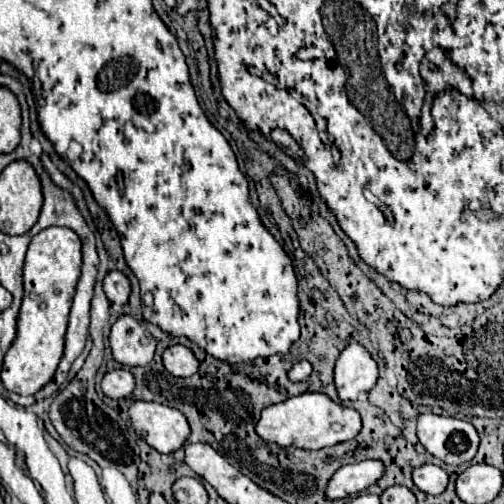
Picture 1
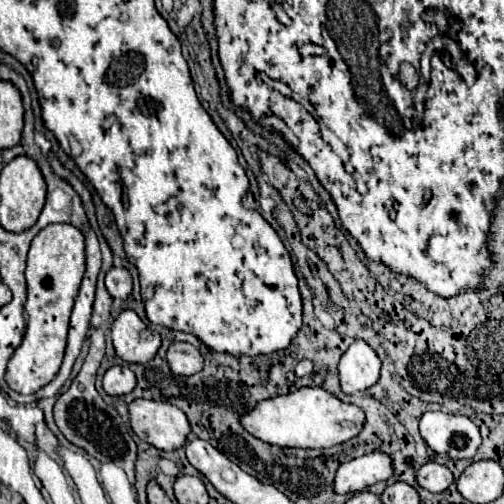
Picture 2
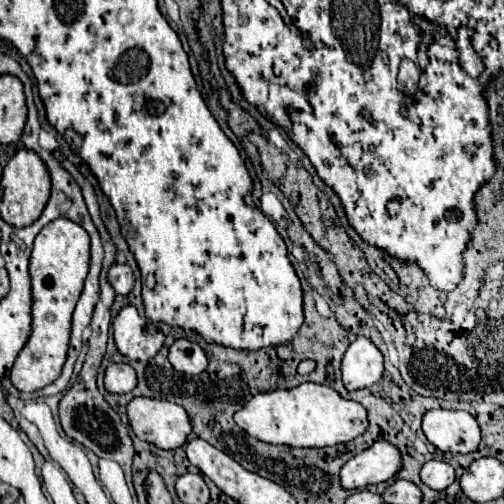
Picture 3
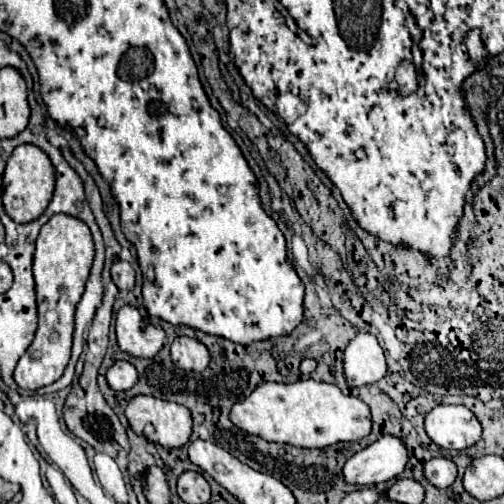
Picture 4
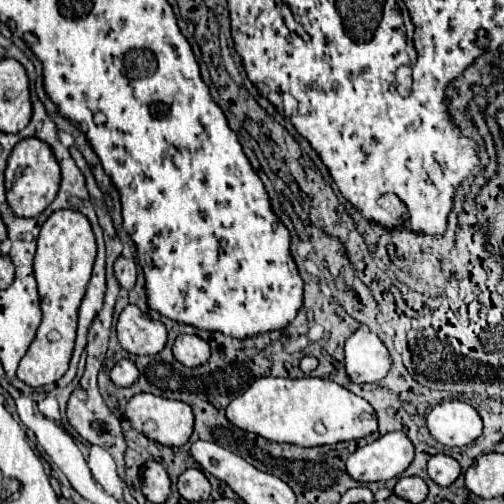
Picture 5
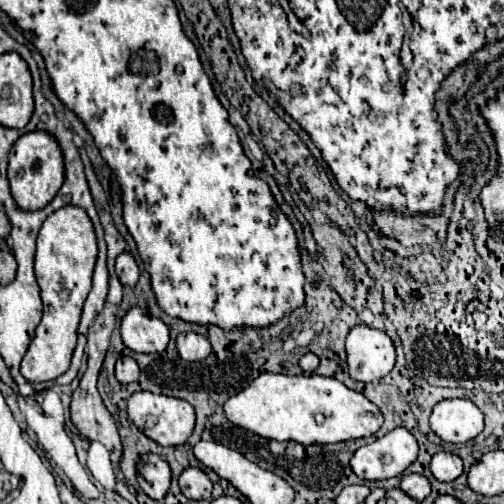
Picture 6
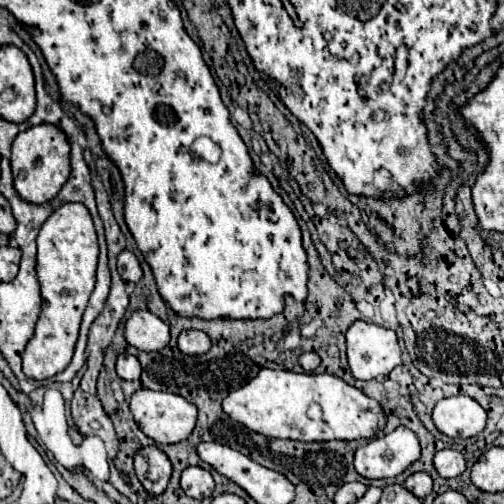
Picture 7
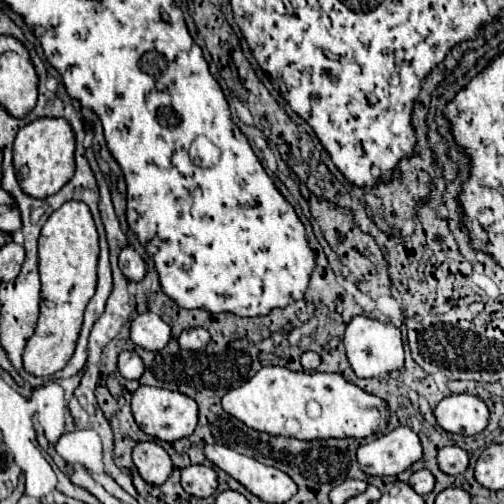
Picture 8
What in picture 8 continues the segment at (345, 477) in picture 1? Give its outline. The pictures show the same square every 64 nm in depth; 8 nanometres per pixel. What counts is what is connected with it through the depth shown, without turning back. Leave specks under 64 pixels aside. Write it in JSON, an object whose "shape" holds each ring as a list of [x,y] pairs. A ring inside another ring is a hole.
{"shape":[[[398,426],[390,434],[358,450],[358,462],[370,476],[396,476],[422,458],[418,434],[408,426]]]}

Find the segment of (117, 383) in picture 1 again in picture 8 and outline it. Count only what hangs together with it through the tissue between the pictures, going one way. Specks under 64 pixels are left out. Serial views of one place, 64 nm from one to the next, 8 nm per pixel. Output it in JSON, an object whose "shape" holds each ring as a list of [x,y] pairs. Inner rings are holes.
{"shape":[[[124,350],[118,356],[118,370],[128,380],[140,380],[144,374],[144,362],[134,350]]]}

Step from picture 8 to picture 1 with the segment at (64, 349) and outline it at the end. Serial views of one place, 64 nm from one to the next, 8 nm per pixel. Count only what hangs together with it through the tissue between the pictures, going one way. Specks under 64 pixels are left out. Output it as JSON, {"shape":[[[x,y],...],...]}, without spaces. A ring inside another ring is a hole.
{"shape":[[[50,226],[38,232],[26,252],[24,264],[24,300],[18,316],[18,336],[4,356],[2,382],[6,390],[16,394],[36,394],[52,380],[62,354],[68,314],[76,284],[82,272],[82,240],[70,228]]]}

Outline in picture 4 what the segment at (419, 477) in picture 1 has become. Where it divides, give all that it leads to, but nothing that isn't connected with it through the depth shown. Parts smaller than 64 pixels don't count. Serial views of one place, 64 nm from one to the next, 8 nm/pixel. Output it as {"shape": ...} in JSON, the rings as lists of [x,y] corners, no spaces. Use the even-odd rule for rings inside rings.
{"shape":[[[438,456],[438,458],[432,458],[424,464],[424,476],[438,488],[448,488],[452,486],[452,482],[456,480],[458,476],[458,468],[456,464],[446,458],[446,456]]]}

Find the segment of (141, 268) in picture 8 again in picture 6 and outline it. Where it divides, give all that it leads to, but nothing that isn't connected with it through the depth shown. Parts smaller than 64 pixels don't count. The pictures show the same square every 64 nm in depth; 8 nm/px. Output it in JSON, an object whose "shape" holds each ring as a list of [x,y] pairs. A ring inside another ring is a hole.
{"shape":[[[122,252],[116,258],[116,274],[118,274],[118,278],[120,278],[120,282],[124,286],[136,286],[138,278],[140,278],[140,268],[138,268],[138,264],[136,264],[132,254]]]}

